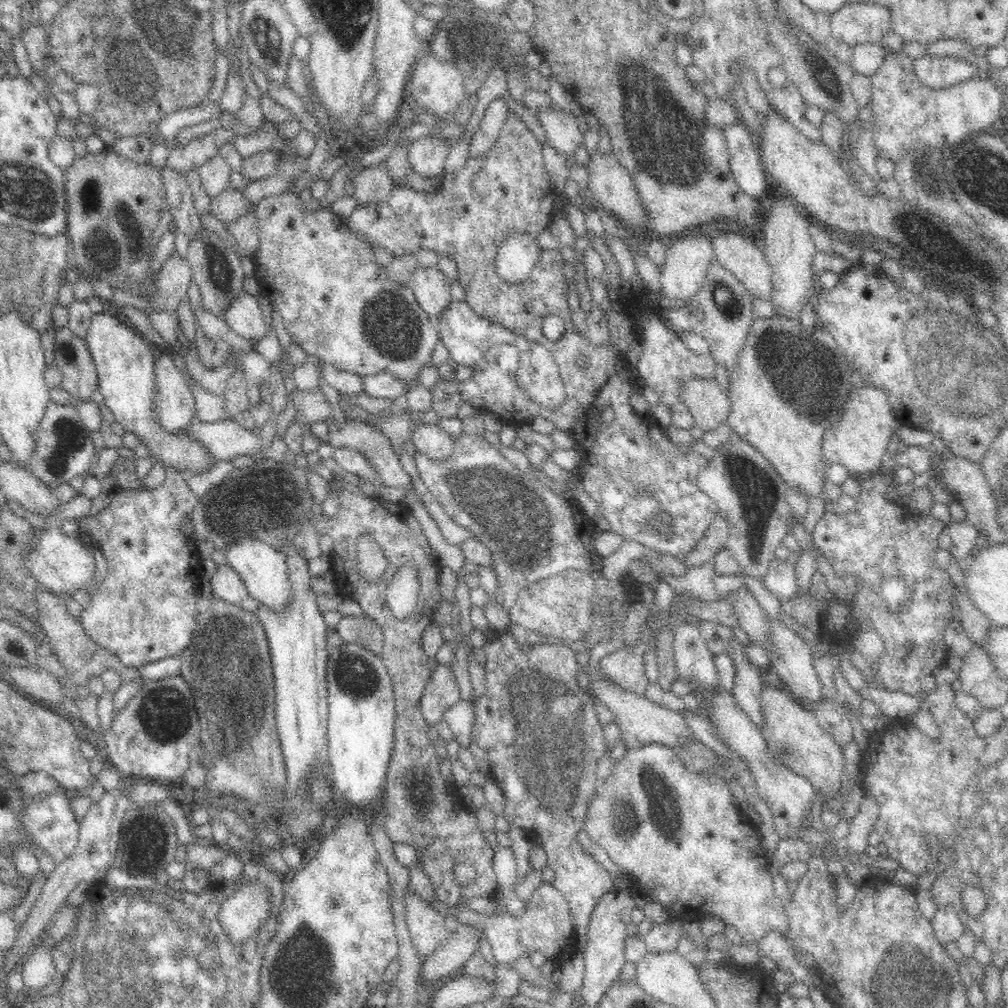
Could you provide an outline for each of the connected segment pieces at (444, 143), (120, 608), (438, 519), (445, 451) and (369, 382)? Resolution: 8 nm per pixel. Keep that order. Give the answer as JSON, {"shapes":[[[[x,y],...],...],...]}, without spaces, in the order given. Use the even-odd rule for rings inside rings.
{"shapes":[[[[431,133],[415,139],[408,152],[408,164],[424,178],[438,178],[445,171],[444,166],[452,148],[451,140]]],[[[165,468],[165,483],[154,489],[144,488],[139,491],[114,490],[114,497],[110,504],[96,515],[88,515],[77,521],[78,534],[90,537],[93,548],[98,549],[102,553],[103,559],[107,566],[106,576],[102,582],[95,587],[90,593],[90,602],[82,609],[79,614],[81,628],[88,635],[88,638],[100,648],[108,651],[108,654],[116,657],[116,660],[126,668],[142,668],[150,662],[160,662],[164,658],[174,658],[187,651],[187,647],[192,642],[193,632],[195,629],[195,606],[198,603],[197,594],[194,590],[194,582],[198,582],[198,574],[200,574],[199,563],[202,560],[197,552],[195,544],[190,544],[188,539],[180,537],[180,521],[184,515],[192,514],[197,506],[199,499],[192,493],[187,482],[174,468]]],[[[426,489],[416,490],[416,492],[424,502],[425,509],[438,525],[436,529],[443,535],[447,544],[461,546],[464,542],[475,539],[474,532],[464,526],[459,526],[456,521],[444,513],[440,504],[428,494]]],[[[437,424],[418,425],[412,436],[418,452],[424,452],[432,460],[448,458],[455,446],[455,440]]],[[[386,371],[363,378],[362,392],[374,400],[383,400],[390,407],[393,402],[404,396],[405,386],[405,383]]]]}

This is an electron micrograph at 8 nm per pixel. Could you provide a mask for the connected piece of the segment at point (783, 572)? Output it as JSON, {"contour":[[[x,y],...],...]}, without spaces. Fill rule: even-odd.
{"contour":[[[774,558],[768,572],[759,580],[781,605],[791,600],[797,591],[793,568],[794,565],[790,565],[788,560],[779,561]]]}

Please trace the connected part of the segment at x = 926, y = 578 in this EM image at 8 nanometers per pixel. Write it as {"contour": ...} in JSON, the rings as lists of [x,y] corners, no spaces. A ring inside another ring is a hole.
{"contour":[[[874,473],[861,477],[860,494],[855,498],[854,506],[847,512],[837,513],[834,510],[826,512],[816,524],[811,534],[812,543],[818,546],[830,565],[830,570],[836,578],[854,576],[857,592],[851,599],[843,599],[832,594],[826,579],[820,572],[811,578],[811,598],[819,604],[822,620],[818,632],[819,641],[825,645],[840,646],[842,642],[852,642],[857,634],[860,620],[867,622],[870,631],[877,632],[886,645],[886,656],[880,664],[881,680],[888,691],[904,692],[910,696],[923,693],[922,682],[931,675],[933,669],[942,666],[943,659],[948,655],[947,641],[944,638],[946,623],[953,617],[949,602],[949,576],[945,569],[938,568],[934,557],[939,549],[938,537],[945,531],[942,524],[929,514],[906,514],[888,497],[888,490],[896,486],[896,479],[888,474]]]}

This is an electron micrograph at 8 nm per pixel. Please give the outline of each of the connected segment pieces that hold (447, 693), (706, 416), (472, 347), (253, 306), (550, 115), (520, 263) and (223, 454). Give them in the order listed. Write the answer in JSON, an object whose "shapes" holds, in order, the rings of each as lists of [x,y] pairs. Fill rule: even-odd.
{"shapes":[[[[438,664],[419,700],[421,715],[428,730],[433,730],[442,722],[445,712],[458,700],[458,684],[452,666]]],[[[689,376],[678,390],[680,403],[688,408],[694,427],[705,432],[727,422],[730,400],[714,376]]],[[[450,301],[448,306],[439,314],[437,320],[437,331],[439,332],[439,340],[445,344],[446,350],[449,352],[450,359],[460,366],[469,366],[473,368],[476,363],[484,359],[486,352],[498,344],[514,345],[516,338],[515,332],[502,328],[495,322],[484,320],[466,304],[466,301]]],[[[243,289],[235,294],[221,310],[221,316],[232,333],[244,339],[262,339],[267,334],[268,324],[264,322],[256,296]]],[[[552,102],[547,106],[538,106],[532,112],[543,128],[546,142],[560,156],[569,157],[583,142],[584,135],[578,127],[578,118]]],[[[514,234],[500,246],[493,255],[496,256],[494,267],[500,277],[508,283],[523,281],[533,269],[542,252],[538,241],[529,234]]],[[[192,420],[186,437],[204,447],[214,463],[230,461],[235,456],[259,452],[264,448],[260,436],[254,437],[235,420],[213,424]]]]}

